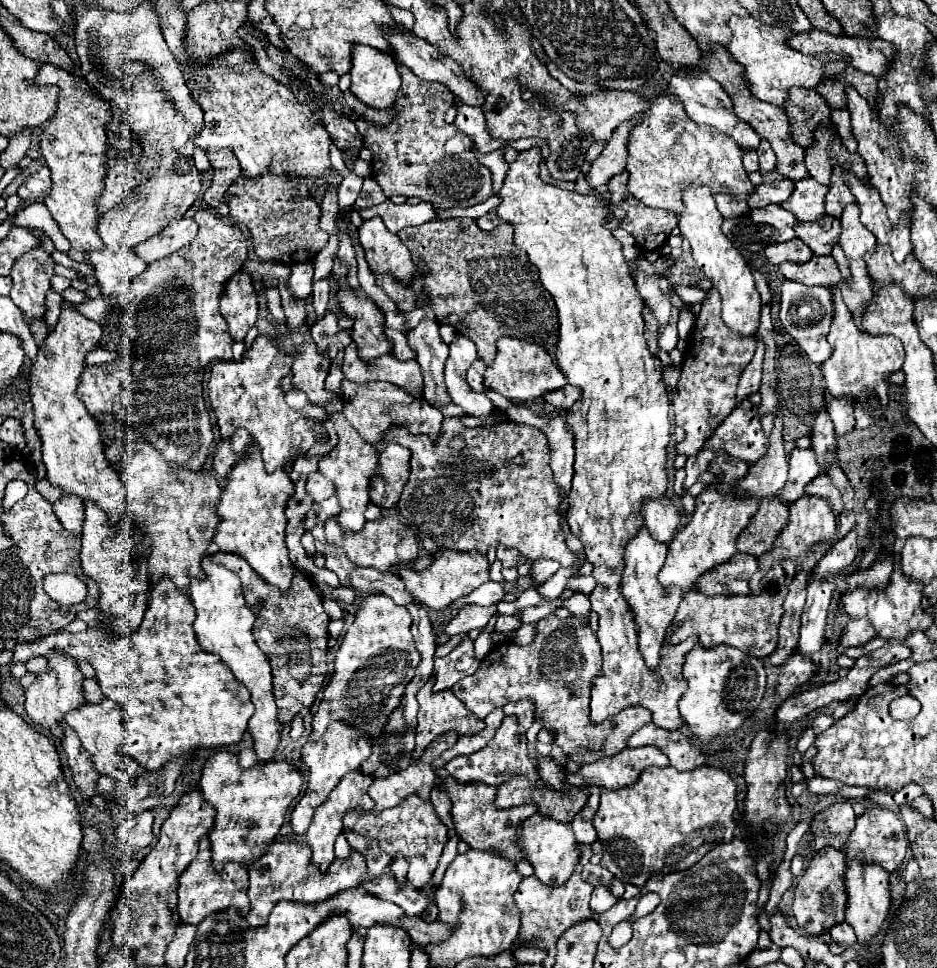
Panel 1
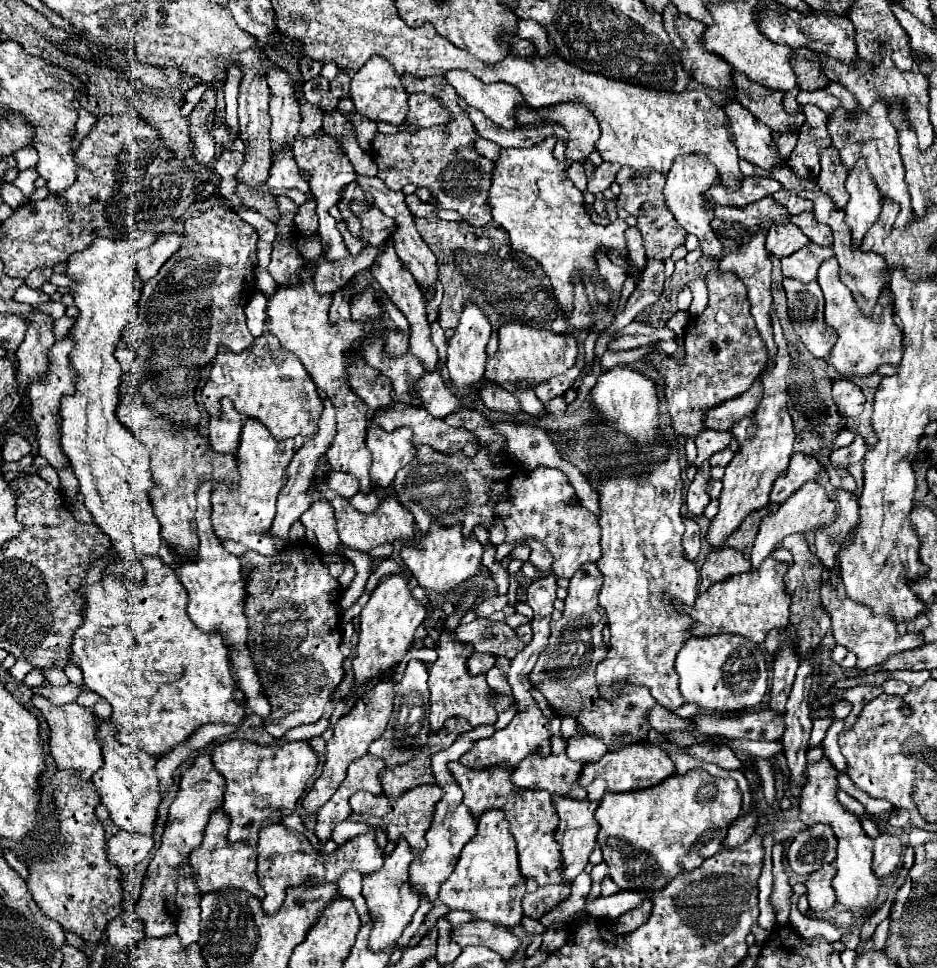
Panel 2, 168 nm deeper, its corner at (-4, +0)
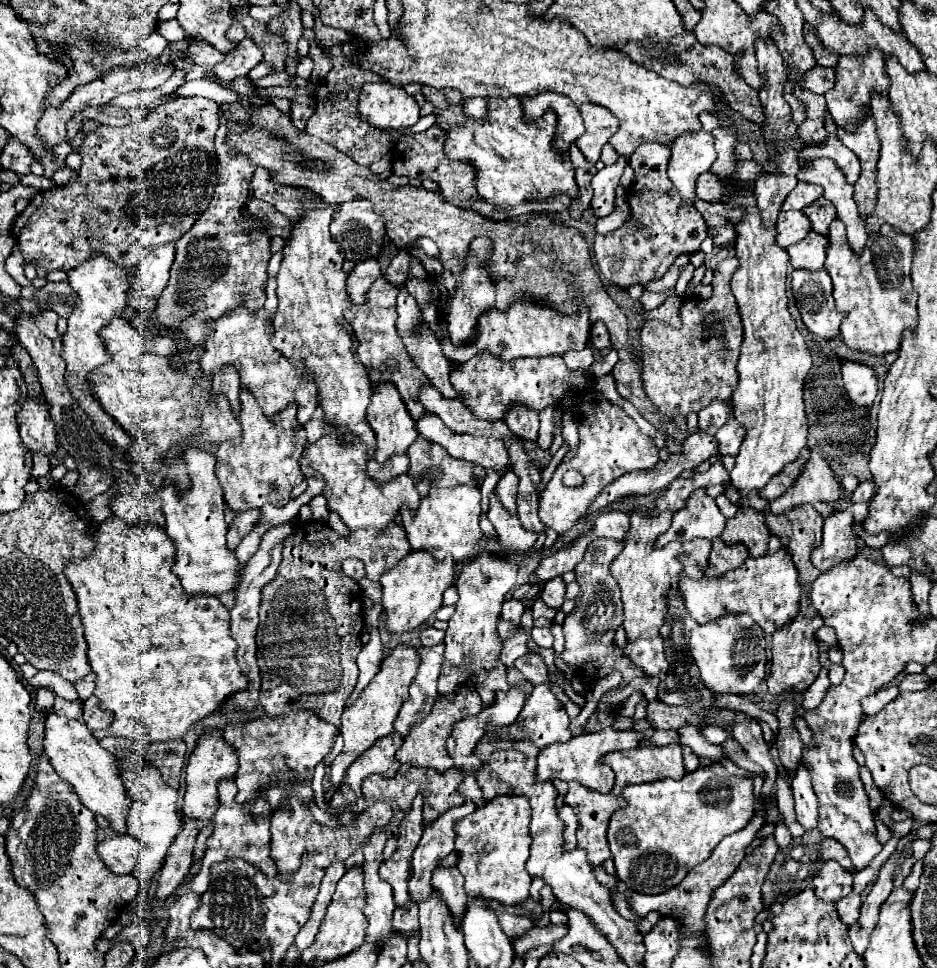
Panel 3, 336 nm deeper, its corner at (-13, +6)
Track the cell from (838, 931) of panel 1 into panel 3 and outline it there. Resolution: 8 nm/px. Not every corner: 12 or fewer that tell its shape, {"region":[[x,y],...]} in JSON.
{"region":[[850,894],[836,904],[848,926],[859,918],[861,895]]}

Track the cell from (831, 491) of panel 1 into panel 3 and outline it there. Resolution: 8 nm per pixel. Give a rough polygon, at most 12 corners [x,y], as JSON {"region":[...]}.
{"region":[[848,512],[824,520],[822,544],[812,564],[824,572],[856,556],[854,518]]}

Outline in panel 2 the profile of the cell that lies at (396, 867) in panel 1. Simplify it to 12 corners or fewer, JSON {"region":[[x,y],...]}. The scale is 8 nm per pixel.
{"region":[[399,840],[363,878],[369,948],[393,946],[419,908],[411,848]]}

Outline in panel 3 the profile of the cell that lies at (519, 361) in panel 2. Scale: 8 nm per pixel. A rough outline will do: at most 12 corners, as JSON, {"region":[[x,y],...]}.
{"region":[[518,300],[480,316],[474,344],[456,348],[439,321],[442,352],[466,362],[562,356],[588,344],[584,304],[564,316]]}

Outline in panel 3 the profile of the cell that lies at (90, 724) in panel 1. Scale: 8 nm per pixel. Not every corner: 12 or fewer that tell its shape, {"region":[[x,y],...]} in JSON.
{"region":[[154,768],[120,770],[128,832],[148,846],[132,872],[160,872],[182,830],[178,792]]}

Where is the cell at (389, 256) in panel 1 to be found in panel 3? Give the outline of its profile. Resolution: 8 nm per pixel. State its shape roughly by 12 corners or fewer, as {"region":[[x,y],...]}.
{"region":[[402,284],[398,334],[444,398],[460,398],[436,332]]}

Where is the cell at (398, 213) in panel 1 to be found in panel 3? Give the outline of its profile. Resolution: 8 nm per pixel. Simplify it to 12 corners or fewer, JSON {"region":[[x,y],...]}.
{"region":[[368,200],[340,204],[330,232],[346,260],[374,258],[386,220]]}

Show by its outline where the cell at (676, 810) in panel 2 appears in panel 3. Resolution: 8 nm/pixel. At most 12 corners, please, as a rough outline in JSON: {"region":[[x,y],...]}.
{"region":[[700,766],[630,784],[618,880],[666,892],[756,808],[752,778]]}

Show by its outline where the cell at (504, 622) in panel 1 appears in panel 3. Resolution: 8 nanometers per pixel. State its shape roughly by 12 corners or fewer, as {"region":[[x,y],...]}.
{"region":[[532,628],[532,638],[542,648],[552,648],[548,628]]}

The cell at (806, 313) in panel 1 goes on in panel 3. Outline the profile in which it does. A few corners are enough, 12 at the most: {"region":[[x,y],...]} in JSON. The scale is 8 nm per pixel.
{"region":[[824,268],[794,270],[792,290],[808,332],[840,336]]}

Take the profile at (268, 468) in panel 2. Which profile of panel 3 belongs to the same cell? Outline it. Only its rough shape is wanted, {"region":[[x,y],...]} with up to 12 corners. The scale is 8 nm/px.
{"region":[[250,392],[242,444],[216,452],[234,512],[288,502],[304,480],[296,406],[270,422]]}

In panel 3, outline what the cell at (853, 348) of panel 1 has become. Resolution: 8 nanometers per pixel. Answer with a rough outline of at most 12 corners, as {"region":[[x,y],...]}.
{"region":[[832,222],[826,270],[850,350],[916,328],[912,238],[882,226],[852,254]]}

